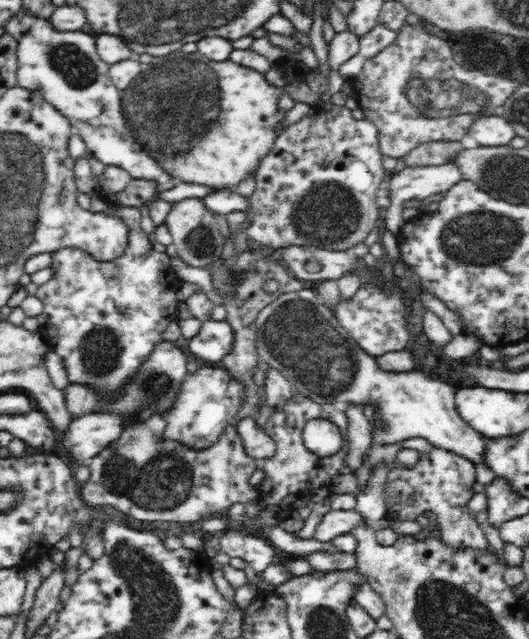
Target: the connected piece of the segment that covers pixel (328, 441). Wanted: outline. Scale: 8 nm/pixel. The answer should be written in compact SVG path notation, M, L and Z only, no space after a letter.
M323 418L309 420L302 433L305 448L315 456L335 455L345 442L345 435L338 425Z

